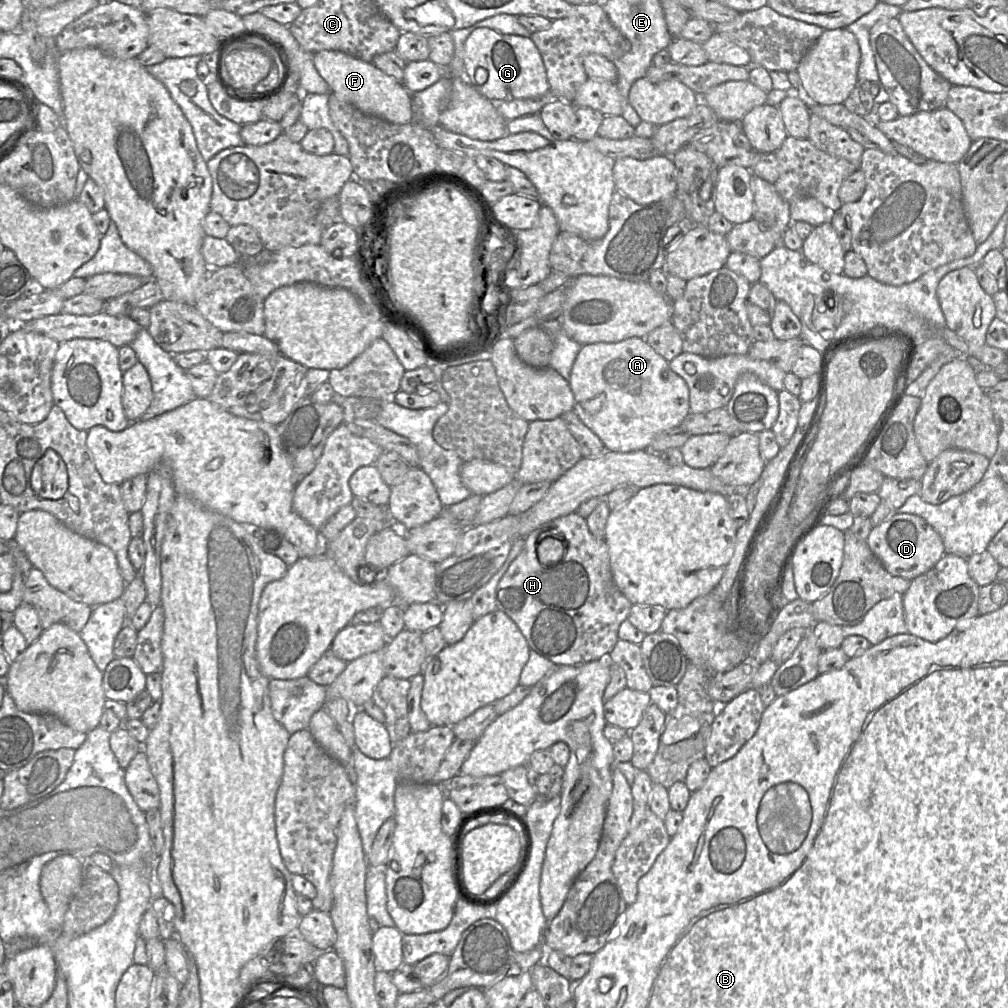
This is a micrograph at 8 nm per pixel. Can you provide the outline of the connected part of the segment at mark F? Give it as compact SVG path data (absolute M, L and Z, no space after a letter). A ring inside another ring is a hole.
M335 50L316 52L312 54L312 60L319 75L328 84L330 92L339 101L393 124L407 124L413 121L412 94L401 82L385 74L372 63Z

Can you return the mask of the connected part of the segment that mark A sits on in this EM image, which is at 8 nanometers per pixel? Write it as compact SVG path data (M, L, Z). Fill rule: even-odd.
M631 337L617 343L582 345L568 383L574 395L573 410L601 439L605 449L612 452L650 450L650 444L657 435L679 427L690 412L689 390L685 380L671 370L669 362L660 356L645 338Z

